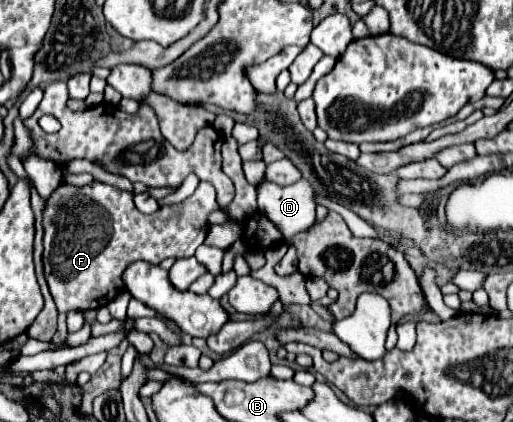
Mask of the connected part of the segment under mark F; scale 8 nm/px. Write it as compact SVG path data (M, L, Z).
M62 181L44 207L44 275L58 311L86 311L108 305L116 293L124 291L122 275L134 261L158 265L166 257L194 255L206 239L208 215L218 209L222 207L216 201L216 189L206 181L200 181L188 199L160 205L152 215L136 209L130 191L102 181L84 187Z

